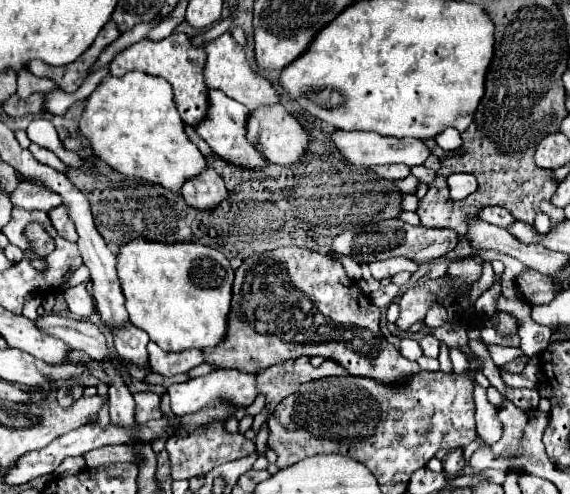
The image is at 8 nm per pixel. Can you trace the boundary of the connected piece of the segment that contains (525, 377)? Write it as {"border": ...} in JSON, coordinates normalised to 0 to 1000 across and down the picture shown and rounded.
{"border":[[[923,741],[919,753],[912,753],[912,757],[888,757],[888,749],[884,749],[881,769],[895,785],[937,785],[940,781],[940,749],[933,741]]]}

